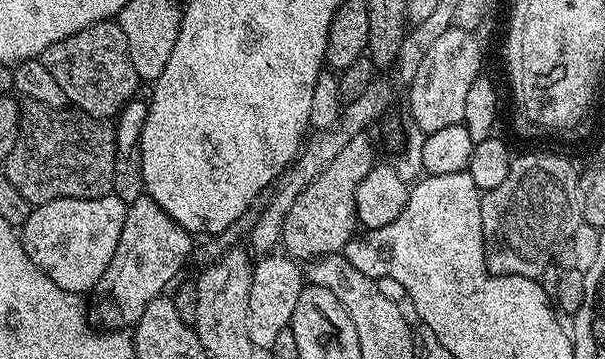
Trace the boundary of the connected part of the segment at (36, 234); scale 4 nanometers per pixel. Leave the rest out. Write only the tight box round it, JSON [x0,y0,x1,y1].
[20,198,124,294]

